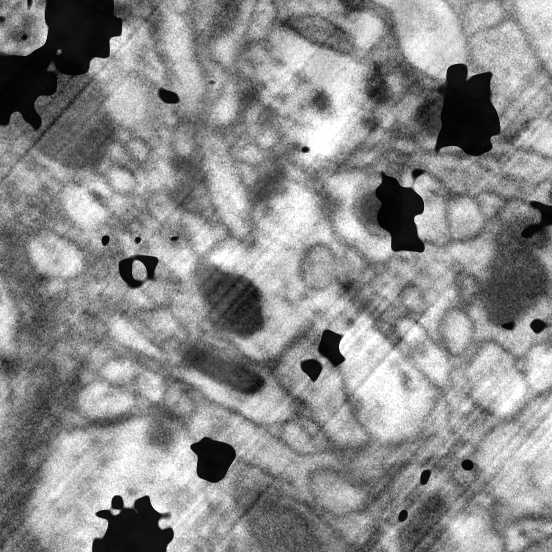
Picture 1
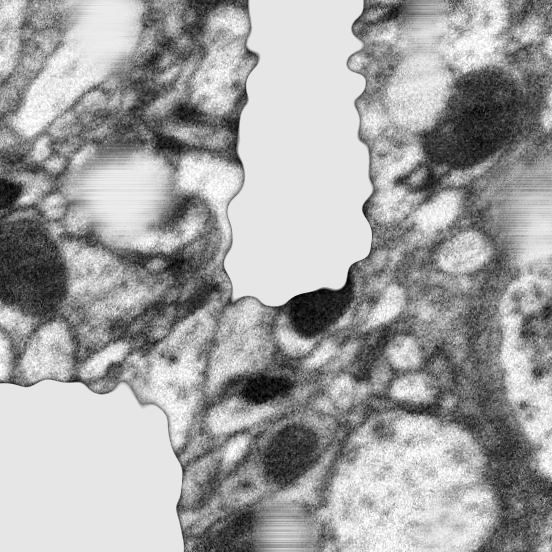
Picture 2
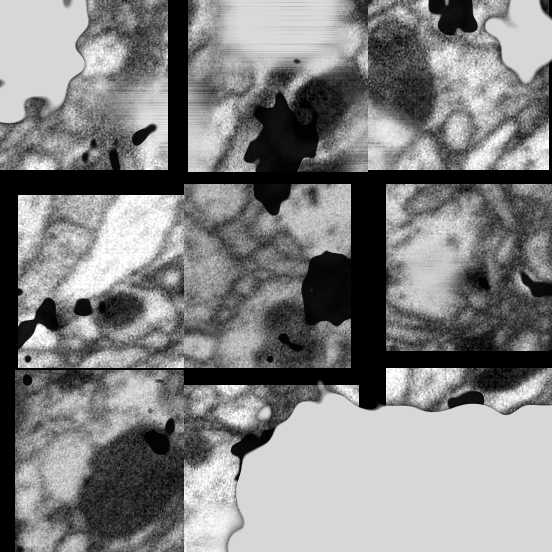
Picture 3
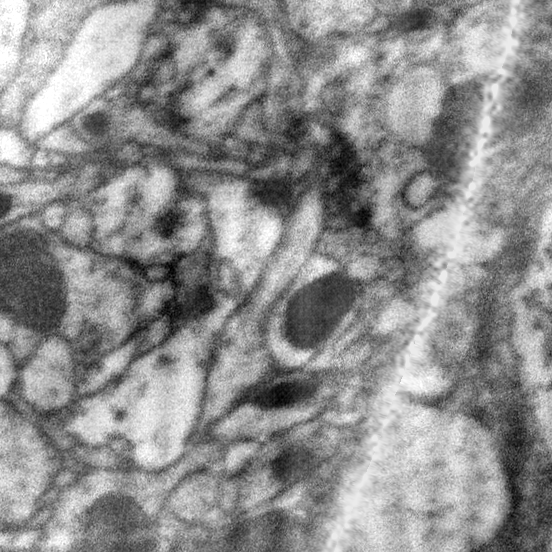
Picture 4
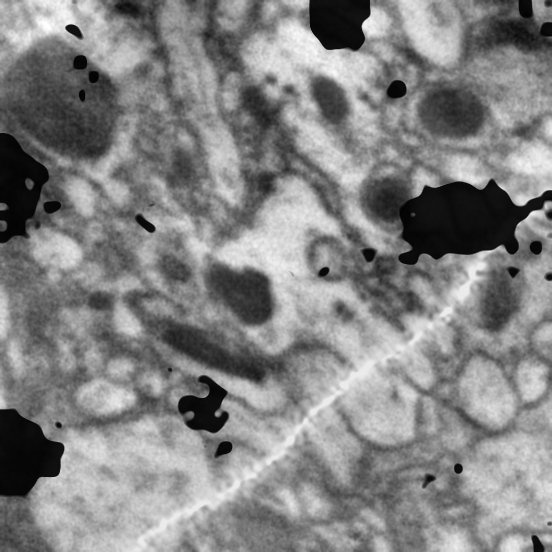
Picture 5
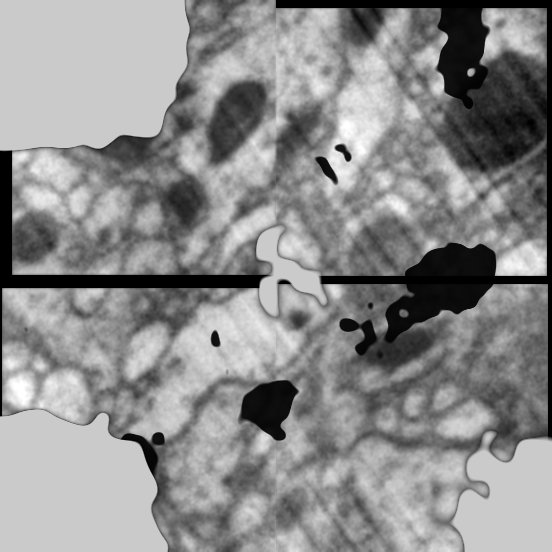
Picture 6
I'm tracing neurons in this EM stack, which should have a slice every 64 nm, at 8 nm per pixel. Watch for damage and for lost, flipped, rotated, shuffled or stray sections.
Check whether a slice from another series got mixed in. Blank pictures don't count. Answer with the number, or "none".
none

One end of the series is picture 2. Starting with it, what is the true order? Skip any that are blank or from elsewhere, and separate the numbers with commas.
2, 4, 3, 1, 5, 6

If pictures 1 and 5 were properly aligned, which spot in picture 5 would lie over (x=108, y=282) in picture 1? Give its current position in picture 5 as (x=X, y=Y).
(x=117, y=274)

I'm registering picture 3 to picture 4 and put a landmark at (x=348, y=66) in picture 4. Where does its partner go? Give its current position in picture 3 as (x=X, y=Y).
(x=551, y=223)

